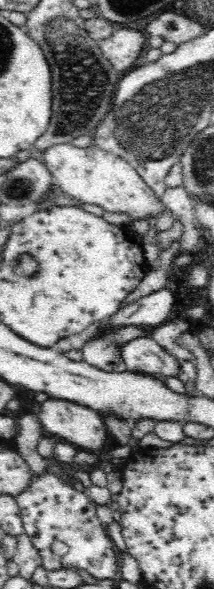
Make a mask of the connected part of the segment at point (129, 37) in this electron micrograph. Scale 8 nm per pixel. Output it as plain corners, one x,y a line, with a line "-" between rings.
122,28
107,38
97,42
105,58
115,66
115,70
131,70
135,62
145,52
147,34
135,29

